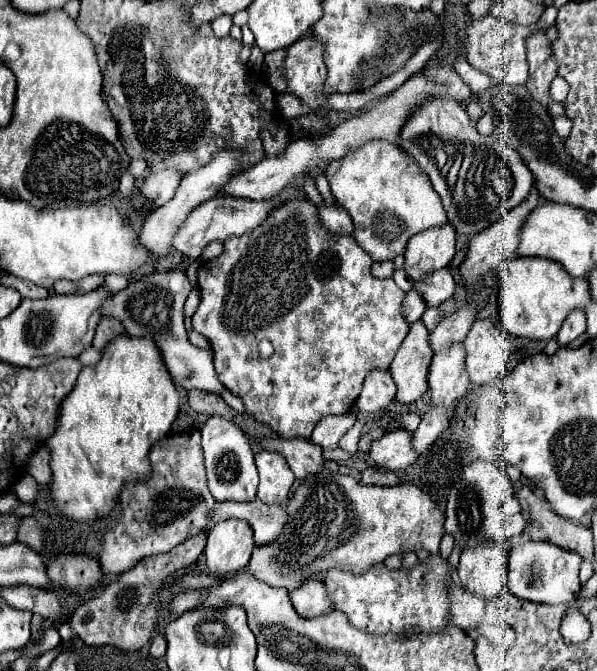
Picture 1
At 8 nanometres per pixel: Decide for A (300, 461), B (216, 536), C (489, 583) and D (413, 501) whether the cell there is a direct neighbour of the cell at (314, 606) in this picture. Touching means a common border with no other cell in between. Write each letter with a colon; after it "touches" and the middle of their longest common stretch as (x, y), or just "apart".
A: apart
B: apart
C: apart
D: touches (305, 581)

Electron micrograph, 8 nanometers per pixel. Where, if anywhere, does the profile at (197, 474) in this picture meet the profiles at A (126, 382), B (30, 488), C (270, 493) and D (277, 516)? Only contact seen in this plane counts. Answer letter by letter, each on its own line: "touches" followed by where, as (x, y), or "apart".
A: touches (149, 471)
B: apart
C: apart
D: touches (207, 516)

